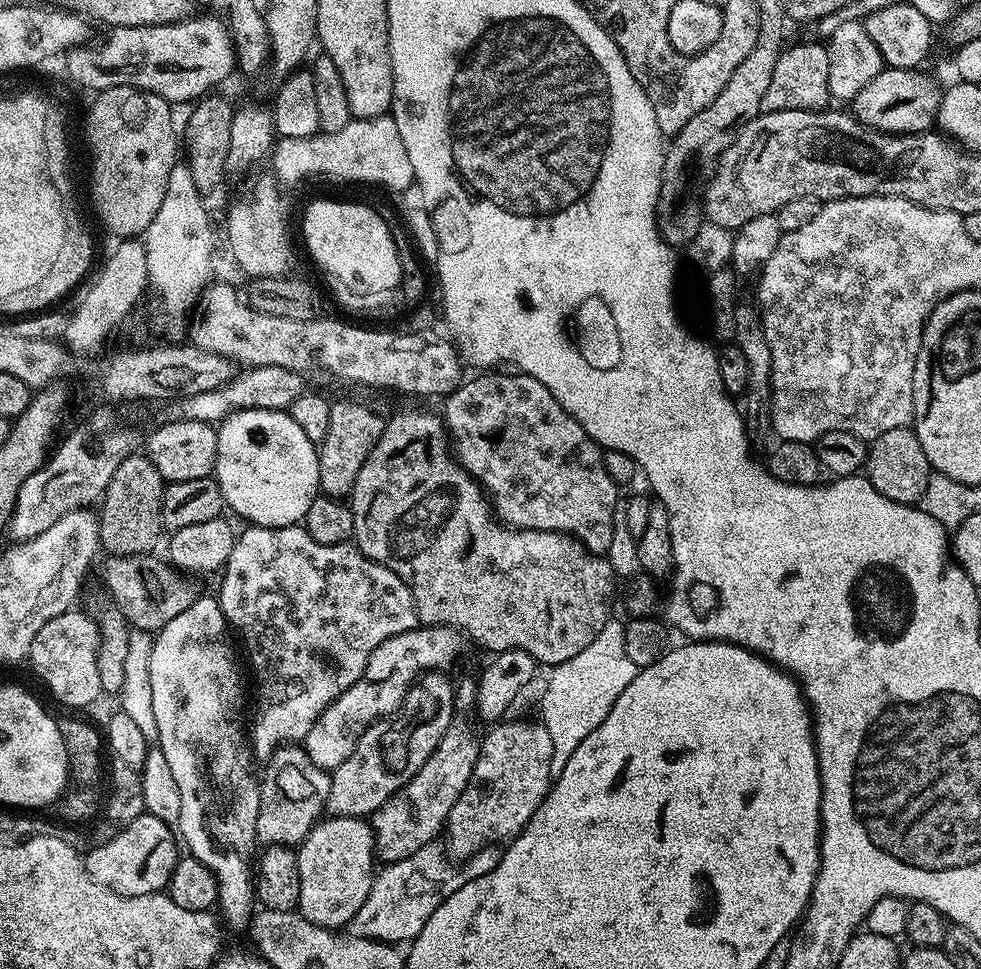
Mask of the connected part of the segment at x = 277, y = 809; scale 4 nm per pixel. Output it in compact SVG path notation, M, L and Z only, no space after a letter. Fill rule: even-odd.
M318 770L315 778L292 772L281 776L273 773L268 776L260 784L259 812L253 821L256 838L266 845L266 848L299 845L327 807L327 773Z

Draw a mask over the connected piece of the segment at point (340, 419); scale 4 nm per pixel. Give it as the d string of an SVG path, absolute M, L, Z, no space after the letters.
M333 399L331 406L330 427L326 430L326 438L318 444L320 492L333 498L348 498L353 495L352 487L358 478L358 470L362 470L370 450L374 450L378 438L384 433L386 420L360 400Z

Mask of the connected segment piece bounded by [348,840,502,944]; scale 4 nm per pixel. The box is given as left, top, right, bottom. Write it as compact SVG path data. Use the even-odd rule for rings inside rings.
M435 840L422 846L416 854L384 864L373 877L370 894L348 925L349 935L380 940L384 943L403 944L416 939L438 906L474 878L488 876L501 857L495 845L488 845L482 851L470 856L459 869L451 866L443 841ZM435 874L440 874L440 878Z

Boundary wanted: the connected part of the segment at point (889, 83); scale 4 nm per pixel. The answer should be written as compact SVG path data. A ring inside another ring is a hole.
M884 67L850 102L850 111L856 119L868 128L877 128L879 132L926 132L936 124L936 115L940 109L942 84L932 76L927 76L920 68Z

